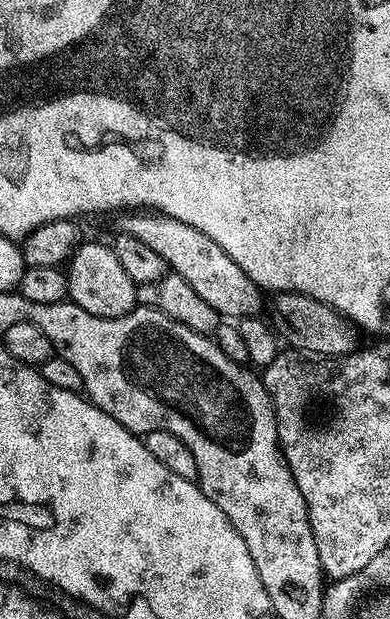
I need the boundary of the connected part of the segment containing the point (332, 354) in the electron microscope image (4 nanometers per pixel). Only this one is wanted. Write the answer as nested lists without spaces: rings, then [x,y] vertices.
[[[283,290],[275,293],[273,325],[276,333],[283,343],[286,342],[291,351],[305,352],[310,356],[321,356],[323,358],[338,358],[342,354],[351,354],[359,349],[360,337],[350,319],[343,314],[338,314],[328,304],[324,304],[315,298],[309,298],[303,294],[297,294],[295,290]]]

